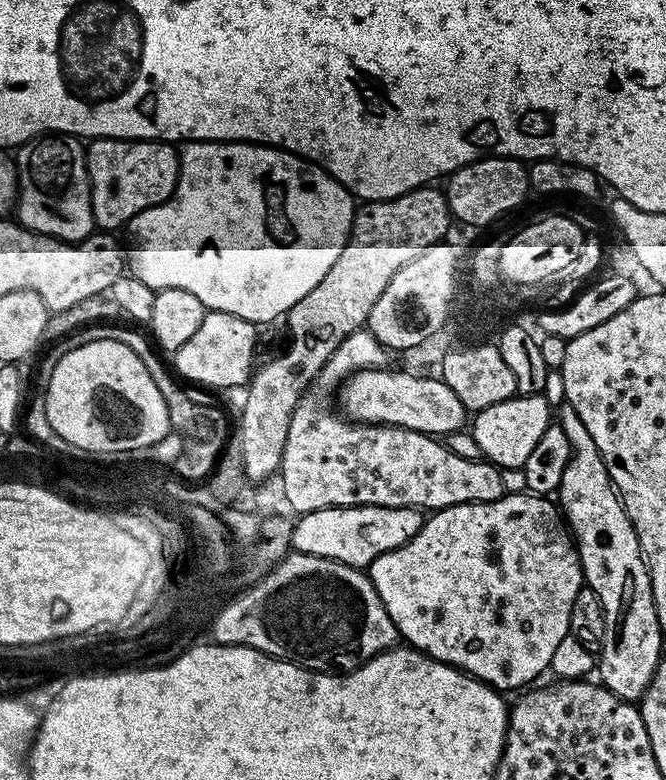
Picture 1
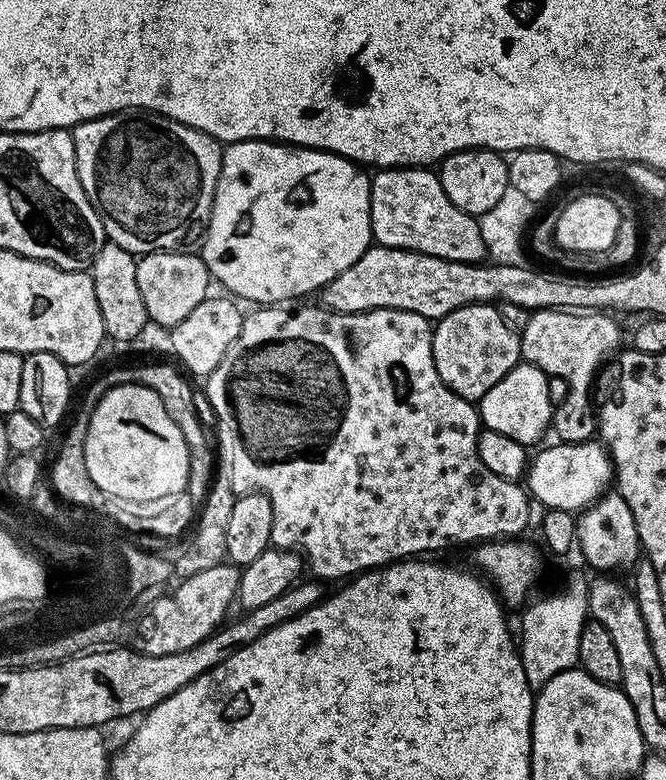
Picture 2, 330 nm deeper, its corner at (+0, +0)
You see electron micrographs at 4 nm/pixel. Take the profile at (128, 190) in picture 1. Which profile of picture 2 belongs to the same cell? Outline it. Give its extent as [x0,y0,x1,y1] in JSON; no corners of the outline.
[71,111,224,254]

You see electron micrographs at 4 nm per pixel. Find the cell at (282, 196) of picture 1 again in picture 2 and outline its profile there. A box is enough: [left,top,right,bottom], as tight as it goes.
[202,140,373,306]

